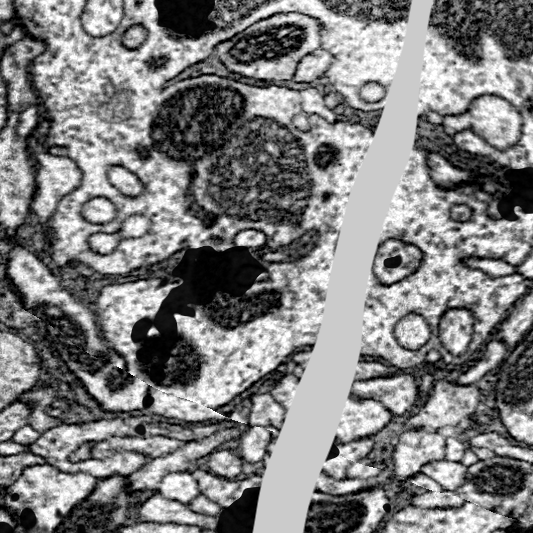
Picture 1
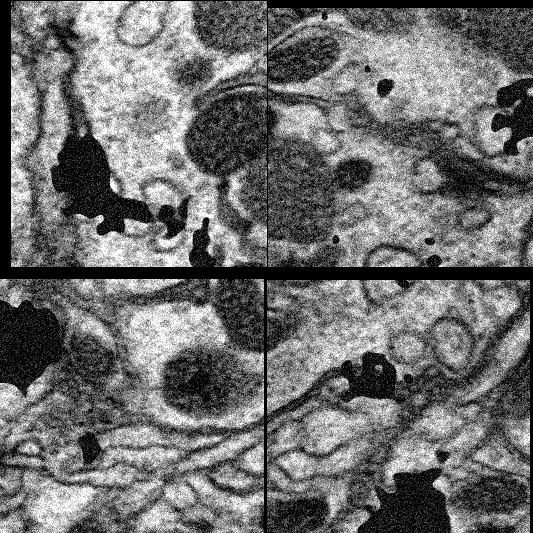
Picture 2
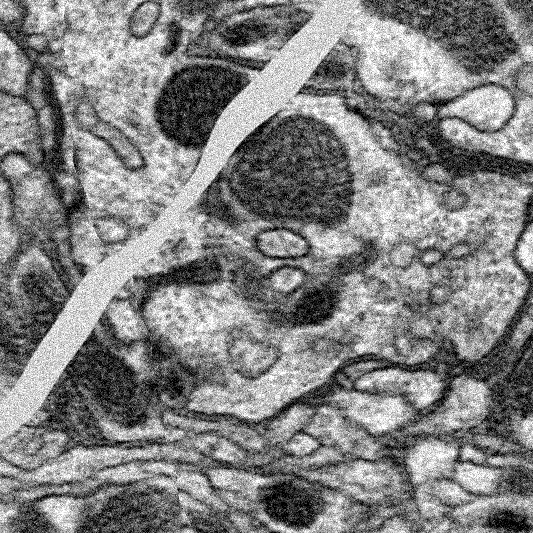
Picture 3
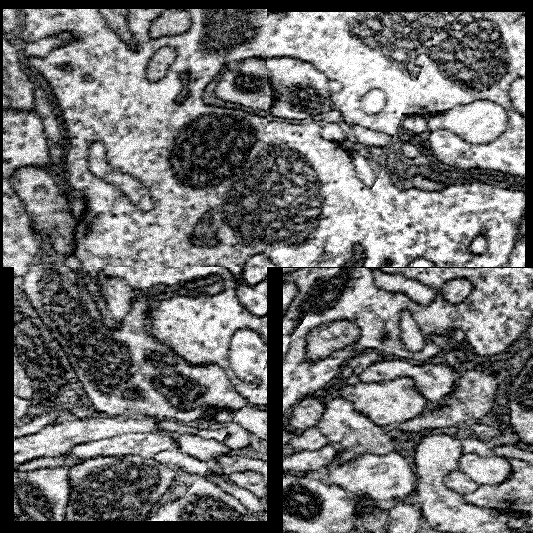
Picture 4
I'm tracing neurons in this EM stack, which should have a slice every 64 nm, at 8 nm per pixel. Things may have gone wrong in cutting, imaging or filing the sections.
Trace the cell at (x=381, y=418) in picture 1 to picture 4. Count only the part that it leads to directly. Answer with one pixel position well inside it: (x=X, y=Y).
(x=391, y=403)

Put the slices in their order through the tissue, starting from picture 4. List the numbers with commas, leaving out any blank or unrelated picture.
4, 3, 1, 2

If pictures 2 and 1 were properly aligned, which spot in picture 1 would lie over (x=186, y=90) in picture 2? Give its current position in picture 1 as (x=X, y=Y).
(x=150, y=80)

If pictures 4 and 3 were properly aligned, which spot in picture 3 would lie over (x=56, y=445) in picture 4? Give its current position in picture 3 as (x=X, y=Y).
(x=62, y=473)

